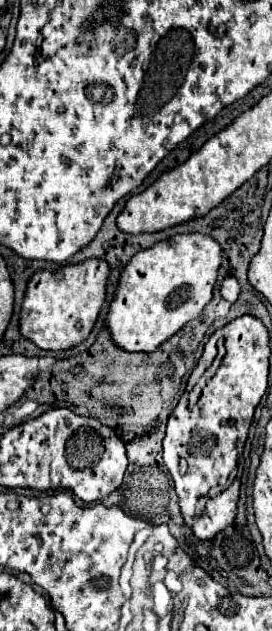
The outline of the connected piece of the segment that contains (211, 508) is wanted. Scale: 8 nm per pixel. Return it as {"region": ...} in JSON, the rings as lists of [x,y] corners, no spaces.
{"region":[[[242,469],[225,492],[207,502],[207,508],[201,518],[191,516],[191,528],[197,538],[213,540],[219,532],[229,528],[229,524],[233,524],[240,497],[241,473]]]}

